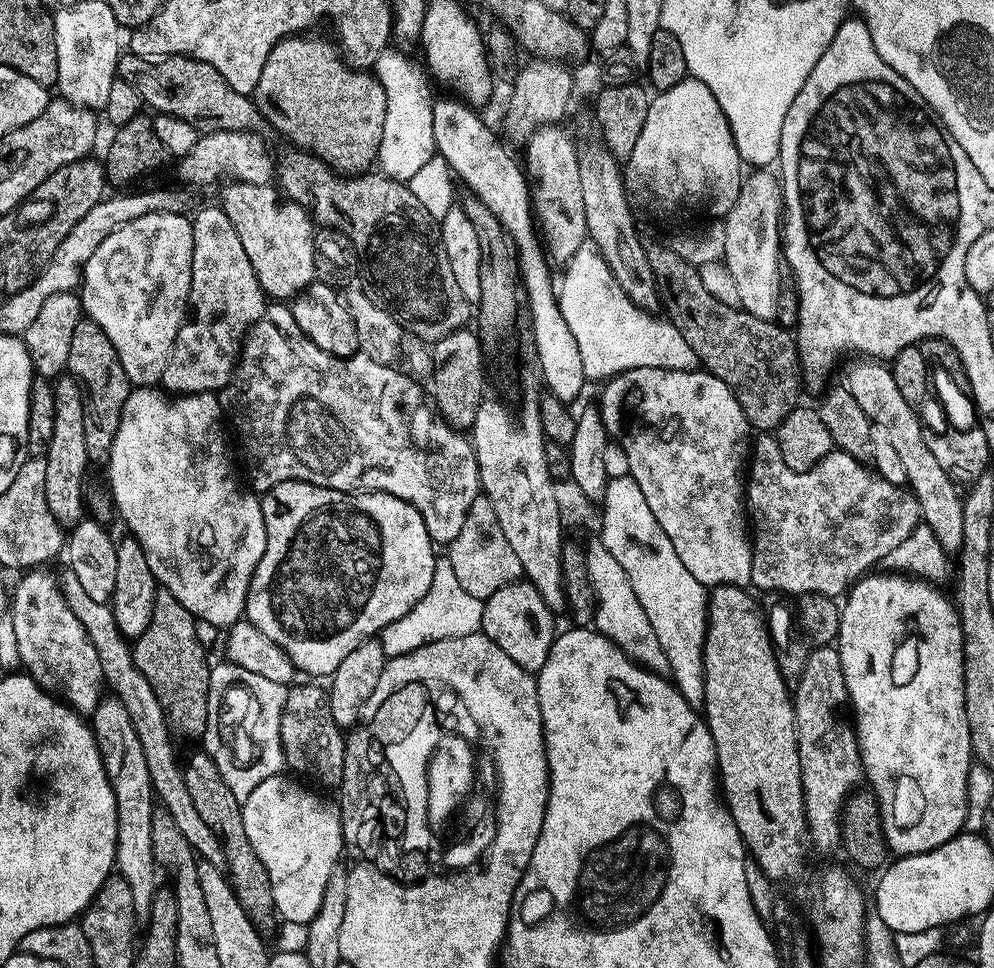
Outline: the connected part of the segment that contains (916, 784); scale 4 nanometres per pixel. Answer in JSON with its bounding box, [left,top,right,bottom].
[838,574,974,857]

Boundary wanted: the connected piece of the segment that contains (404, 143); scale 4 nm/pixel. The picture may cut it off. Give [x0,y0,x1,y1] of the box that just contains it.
[372,50,437,182]

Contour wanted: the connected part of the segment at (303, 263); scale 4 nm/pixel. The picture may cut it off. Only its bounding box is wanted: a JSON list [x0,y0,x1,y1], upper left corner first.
[223,182,318,302]

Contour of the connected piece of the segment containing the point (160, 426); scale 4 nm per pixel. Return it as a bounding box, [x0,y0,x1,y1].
[106,386,265,630]

